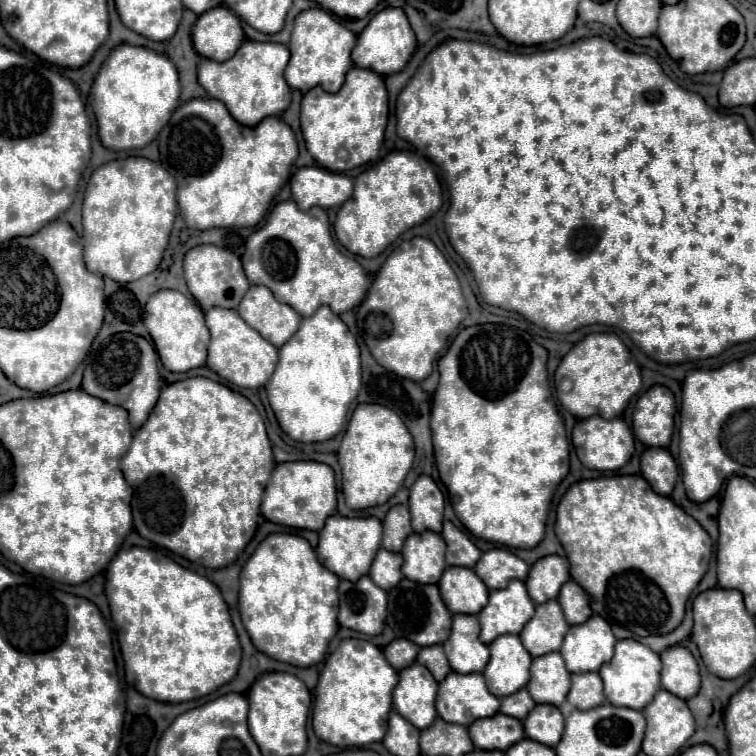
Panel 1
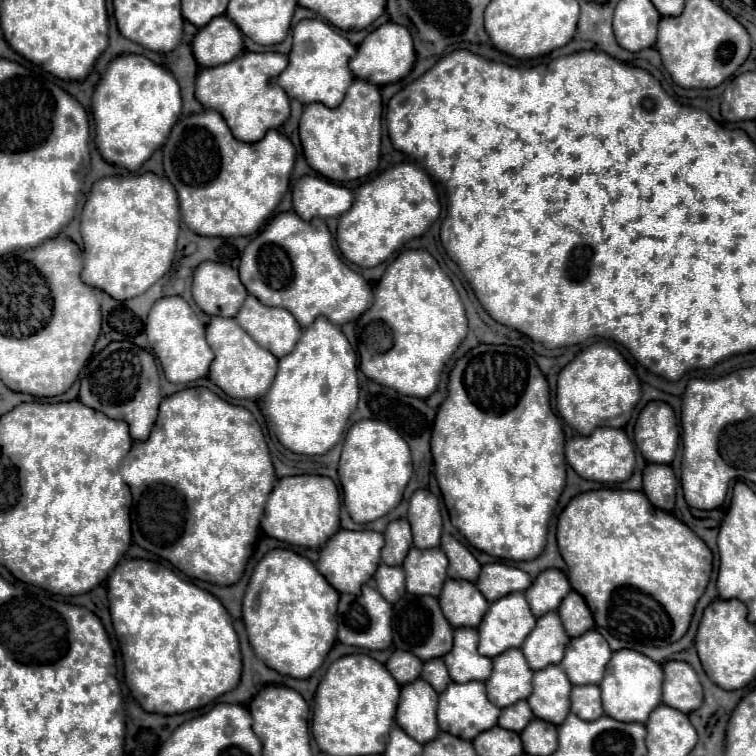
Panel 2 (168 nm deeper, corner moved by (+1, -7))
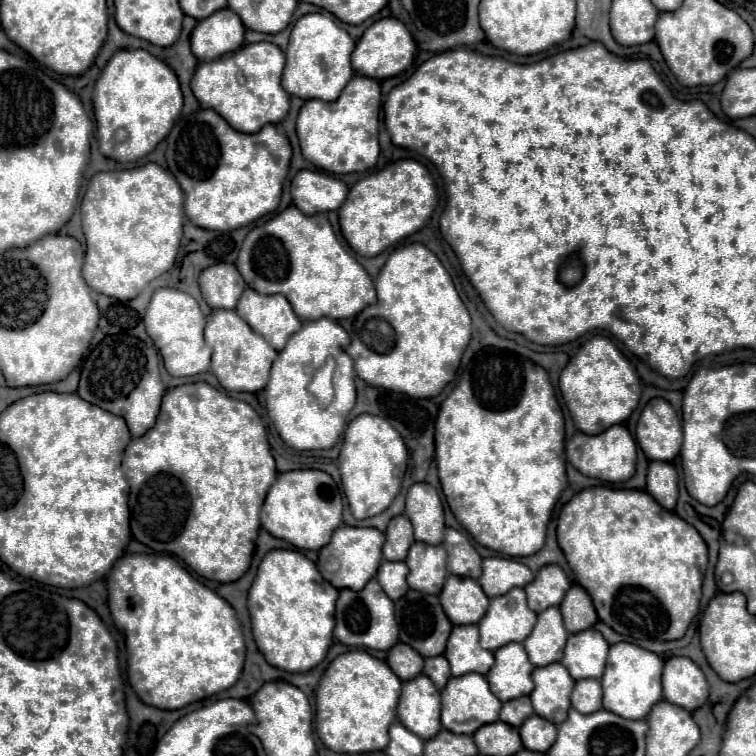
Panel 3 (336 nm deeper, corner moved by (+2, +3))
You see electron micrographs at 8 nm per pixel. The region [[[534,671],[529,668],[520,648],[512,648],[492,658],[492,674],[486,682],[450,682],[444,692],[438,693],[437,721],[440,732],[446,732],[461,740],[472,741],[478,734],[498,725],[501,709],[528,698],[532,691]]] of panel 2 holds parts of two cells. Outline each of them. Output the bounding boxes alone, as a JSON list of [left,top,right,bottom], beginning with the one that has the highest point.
[[485,648,534,708],[437,681,501,741]]

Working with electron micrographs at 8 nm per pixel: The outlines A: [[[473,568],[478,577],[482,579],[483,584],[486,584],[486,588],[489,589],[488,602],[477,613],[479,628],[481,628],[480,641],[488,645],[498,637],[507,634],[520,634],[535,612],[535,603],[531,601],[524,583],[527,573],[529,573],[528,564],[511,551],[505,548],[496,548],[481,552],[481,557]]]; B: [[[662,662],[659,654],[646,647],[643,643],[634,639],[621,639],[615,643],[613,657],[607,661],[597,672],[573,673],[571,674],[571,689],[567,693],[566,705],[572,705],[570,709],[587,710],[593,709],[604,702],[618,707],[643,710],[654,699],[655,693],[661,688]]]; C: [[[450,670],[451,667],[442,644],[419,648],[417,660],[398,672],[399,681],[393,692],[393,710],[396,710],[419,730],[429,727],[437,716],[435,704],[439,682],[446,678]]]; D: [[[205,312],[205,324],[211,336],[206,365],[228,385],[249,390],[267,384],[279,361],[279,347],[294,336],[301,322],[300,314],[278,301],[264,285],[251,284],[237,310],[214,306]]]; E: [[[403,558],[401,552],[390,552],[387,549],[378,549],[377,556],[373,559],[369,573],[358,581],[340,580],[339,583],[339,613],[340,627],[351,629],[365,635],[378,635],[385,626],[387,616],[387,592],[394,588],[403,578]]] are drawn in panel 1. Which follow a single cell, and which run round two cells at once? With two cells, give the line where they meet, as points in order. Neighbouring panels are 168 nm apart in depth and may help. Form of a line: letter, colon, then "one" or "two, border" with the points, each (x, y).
A: two, border (523, 582), (519, 579), (512, 579), (503, 588), (489, 590)
B: two, border (597, 671), (602, 682), (602, 692), (607, 701)
C: two, border (416, 661), (422, 664), (438, 682)
D: two, border (237, 310), (236, 312), (248, 324), (278, 348)
E: two, border (368, 574), (370, 579), (386, 592)

